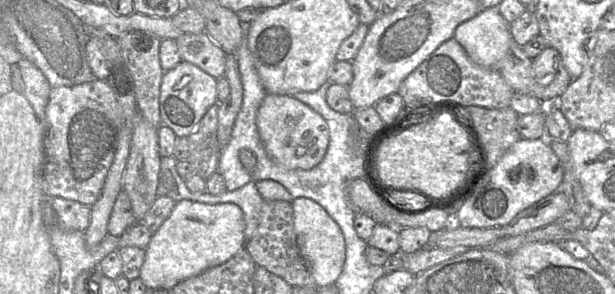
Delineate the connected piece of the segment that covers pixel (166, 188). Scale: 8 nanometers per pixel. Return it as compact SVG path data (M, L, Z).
M173 156L161 157L157 196L167 196L175 202L181 200L197 201L198 194L187 191L185 181L176 171L177 160Z

